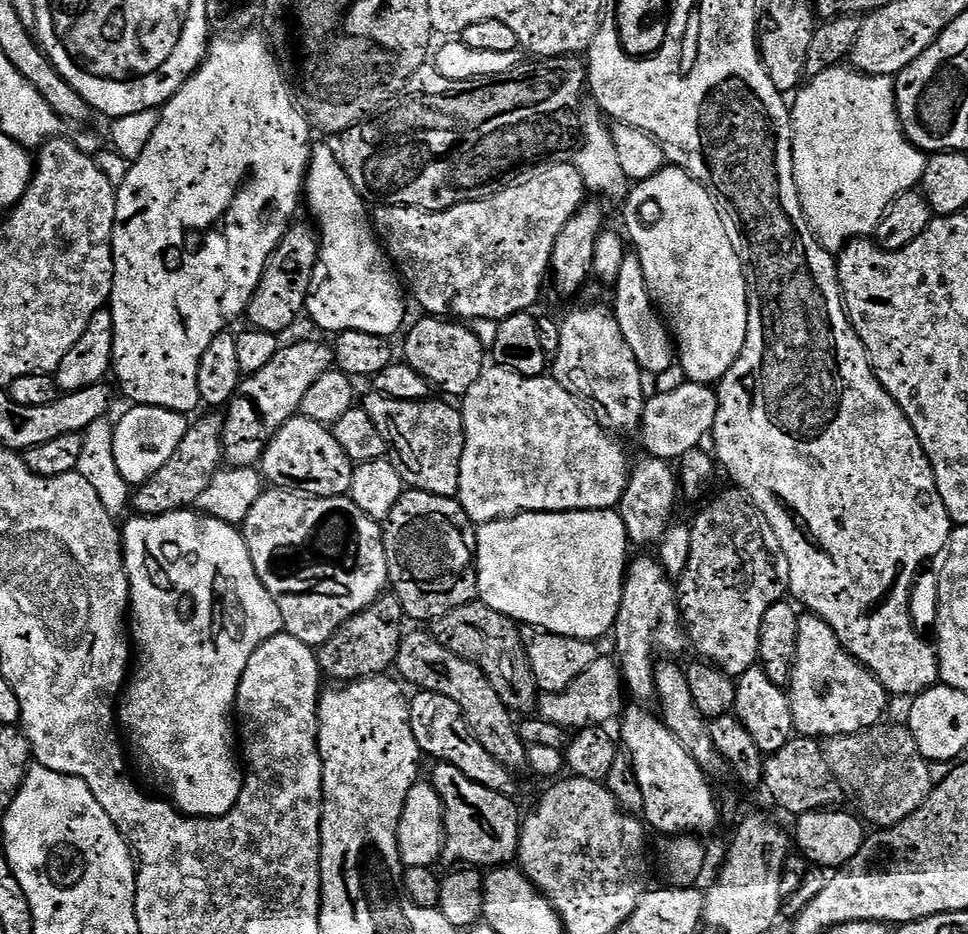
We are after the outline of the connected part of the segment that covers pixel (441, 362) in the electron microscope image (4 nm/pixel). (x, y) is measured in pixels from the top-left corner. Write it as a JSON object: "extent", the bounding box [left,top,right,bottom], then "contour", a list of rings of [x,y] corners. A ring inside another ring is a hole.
{"extent":[403,314,486,398],"contour":[[[431,314],[423,317],[412,329],[407,329],[408,337],[404,340],[403,363],[414,366],[422,378],[426,378],[433,389],[445,392],[448,398],[463,398],[478,382],[486,367],[486,349],[478,334],[467,323],[457,322],[452,318],[441,318]]]}

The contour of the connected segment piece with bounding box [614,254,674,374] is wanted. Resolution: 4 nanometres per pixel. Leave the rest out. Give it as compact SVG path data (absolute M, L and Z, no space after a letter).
M634 254L625 255L622 270L616 275L614 287L616 287L614 315L626 342L630 342L634 358L638 358L641 369L645 373L653 374L669 369L674 362L674 337L653 305L640 260Z

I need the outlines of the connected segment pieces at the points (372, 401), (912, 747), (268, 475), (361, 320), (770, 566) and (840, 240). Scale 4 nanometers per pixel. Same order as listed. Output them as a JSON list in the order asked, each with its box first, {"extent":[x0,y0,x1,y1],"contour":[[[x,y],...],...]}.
[{"extent":[362,391,464,497],"contour":[[[369,391],[369,396],[362,400],[362,406],[370,418],[374,418],[374,426],[378,426],[382,438],[386,438],[390,459],[395,464],[398,474],[404,479],[409,489],[417,492],[429,492],[439,496],[455,497],[460,491],[460,467],[462,466],[462,450],[464,449],[464,414],[455,403],[443,399],[411,400],[402,402],[398,398],[390,398],[383,392]]]},{"extent":[823,722,934,829],"contour":[[[881,722],[853,736],[833,736],[823,745],[824,755],[837,780],[860,799],[859,815],[877,829],[893,828],[918,806],[934,787],[929,761],[918,750],[914,734],[907,726]]]},{"extent":[262,415,354,496],"contour":[[[302,415],[292,416],[266,446],[262,475],[269,485],[309,496],[347,496],[352,490],[354,462],[325,425]]]},{"extent":[303,143,406,338],"contour":[[[319,143],[313,147],[303,195],[318,229],[322,272],[324,268],[324,281],[321,284],[319,281],[309,295],[307,319],[312,319],[322,331],[331,334],[363,330],[366,334],[392,338],[400,327],[405,327],[406,292],[402,287],[402,277],[376,235],[370,208],[368,212],[364,205],[367,204],[365,197],[360,195],[354,182],[350,182],[335,147],[327,148]]]},{"extent":[678,490,782,678],"contour":[[[731,490],[732,492],[724,492],[721,496],[716,496],[708,505],[705,506],[704,512],[700,512],[696,516],[696,521],[691,521],[690,527],[690,560],[686,562],[686,570],[678,577],[678,603],[680,605],[680,619],[684,622],[684,630],[686,633],[687,643],[690,648],[697,652],[701,661],[707,662],[720,668],[726,675],[739,678],[742,674],[746,674],[746,670],[757,667],[760,651],[758,650],[758,642],[760,641],[760,631],[762,630],[762,617],[766,614],[766,610],[770,610],[770,606],[774,606],[782,599],[780,592],[780,584],[782,588],[782,576],[776,573],[776,564],[772,561],[772,556],[768,553],[768,544],[764,541],[764,532],[766,536],[766,528],[762,523],[762,517],[755,504],[748,498],[747,492],[743,490]]]},{"extent":[790,66,926,254],"contour":[[[837,66],[811,77],[794,99],[796,104],[794,100],[790,108],[792,161],[800,205],[816,239],[827,252],[836,254],[845,244],[875,233],[876,223],[892,200],[919,185],[926,156],[909,142],[900,124],[893,77],[865,76],[851,67]]]}]

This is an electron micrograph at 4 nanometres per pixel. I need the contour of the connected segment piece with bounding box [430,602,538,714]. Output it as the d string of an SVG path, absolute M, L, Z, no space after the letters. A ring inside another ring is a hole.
M473 602L458 606L437 618L430 631L435 640L446 646L446 650L478 666L478 670L482 670L482 674L490 678L490 686L498 690L498 698L502 698L502 702L512 713L528 714L537 707L538 689L534 670L530 670L530 658L526 658L526 646L520 637L517 621L482 602Z

